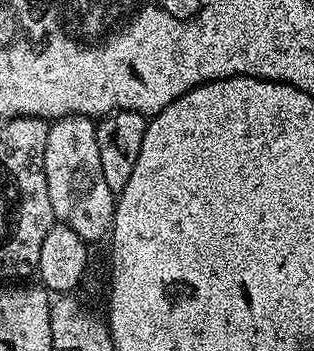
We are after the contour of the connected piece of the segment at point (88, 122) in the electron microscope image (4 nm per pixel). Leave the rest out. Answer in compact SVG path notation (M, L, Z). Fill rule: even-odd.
M64 116L48 129L44 169L46 190L50 190L53 217L70 226L78 238L86 242L109 235L112 216L116 213L117 197L106 186L102 175L102 158L98 154L97 121L91 116Z

